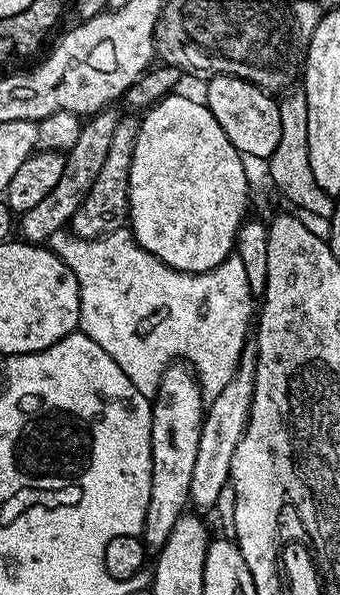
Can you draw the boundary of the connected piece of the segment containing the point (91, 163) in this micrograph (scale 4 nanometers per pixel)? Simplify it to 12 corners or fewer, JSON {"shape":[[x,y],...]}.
{"shape":[[99,110],[64,153],[62,178],[20,215],[20,237],[48,243],[99,177],[119,114]]}

